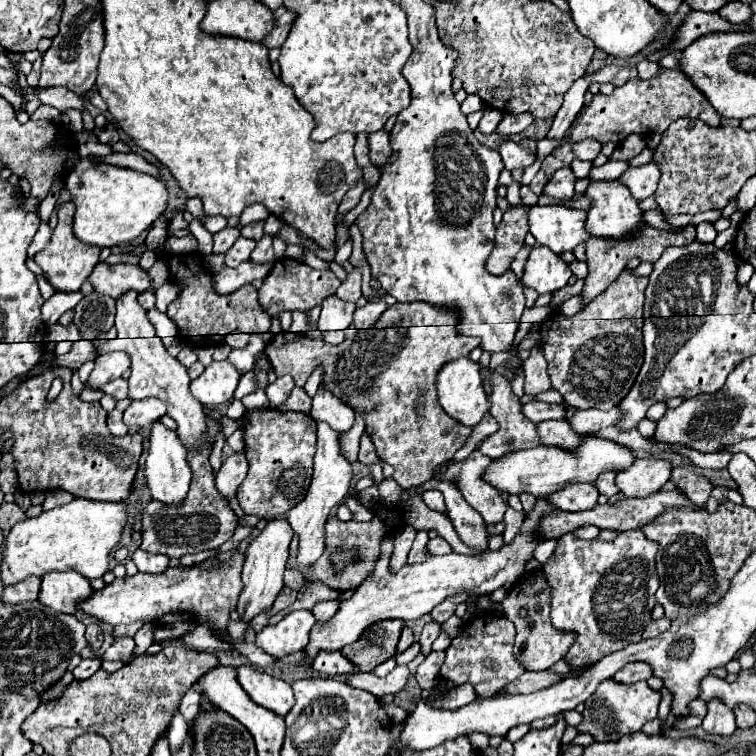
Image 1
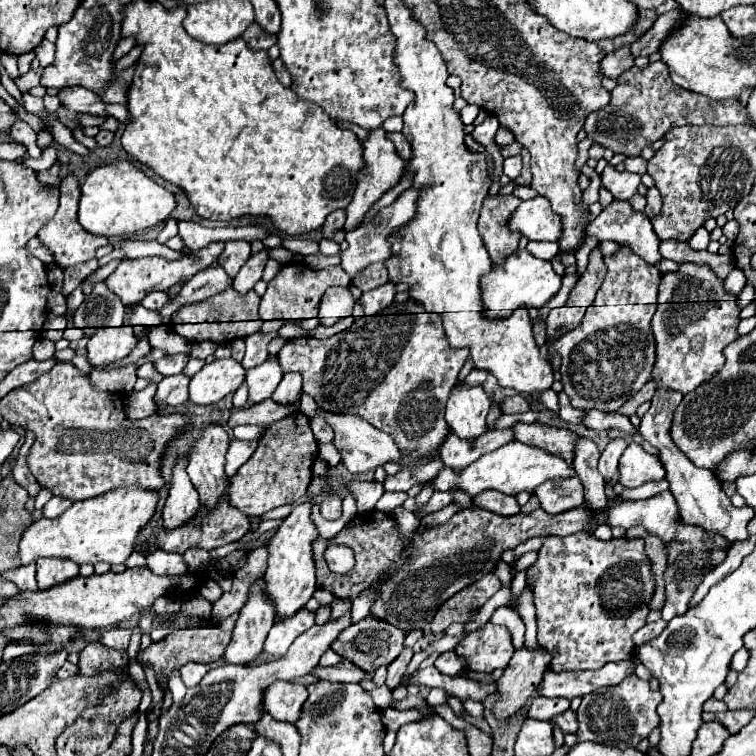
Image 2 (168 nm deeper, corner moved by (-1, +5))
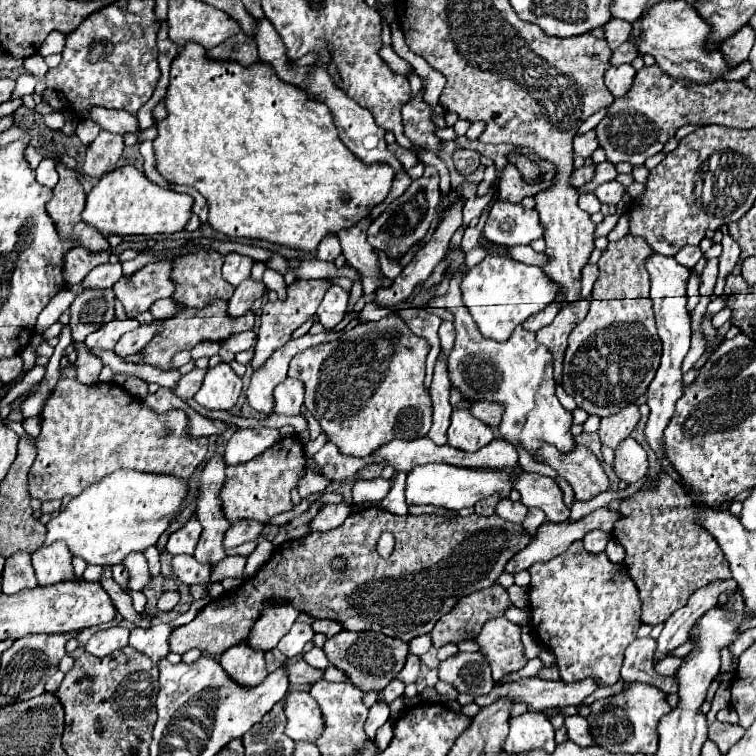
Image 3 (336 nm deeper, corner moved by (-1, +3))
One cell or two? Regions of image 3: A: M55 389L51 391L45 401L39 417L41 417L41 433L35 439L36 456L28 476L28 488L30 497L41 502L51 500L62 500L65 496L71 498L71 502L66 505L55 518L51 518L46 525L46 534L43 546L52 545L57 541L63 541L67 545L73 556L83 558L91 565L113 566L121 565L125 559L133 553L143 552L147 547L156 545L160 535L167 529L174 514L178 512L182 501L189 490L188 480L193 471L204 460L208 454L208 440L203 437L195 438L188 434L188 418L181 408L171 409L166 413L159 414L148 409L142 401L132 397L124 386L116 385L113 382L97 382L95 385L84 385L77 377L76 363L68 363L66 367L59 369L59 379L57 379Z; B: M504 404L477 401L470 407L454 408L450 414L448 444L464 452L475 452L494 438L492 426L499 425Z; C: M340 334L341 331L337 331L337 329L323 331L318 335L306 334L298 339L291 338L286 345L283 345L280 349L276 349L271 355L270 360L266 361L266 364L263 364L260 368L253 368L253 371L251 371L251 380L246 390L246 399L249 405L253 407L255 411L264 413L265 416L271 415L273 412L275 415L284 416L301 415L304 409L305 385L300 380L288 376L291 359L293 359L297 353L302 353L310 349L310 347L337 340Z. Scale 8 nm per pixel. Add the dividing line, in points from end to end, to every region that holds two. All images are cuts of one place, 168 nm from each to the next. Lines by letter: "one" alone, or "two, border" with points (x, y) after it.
A: two, border (187, 480), (131, 468), (118, 468), (71, 498)
B: two, border (470, 407), (473, 415), (491, 426)
C: two, border (287, 375), (272, 392), (273, 411)

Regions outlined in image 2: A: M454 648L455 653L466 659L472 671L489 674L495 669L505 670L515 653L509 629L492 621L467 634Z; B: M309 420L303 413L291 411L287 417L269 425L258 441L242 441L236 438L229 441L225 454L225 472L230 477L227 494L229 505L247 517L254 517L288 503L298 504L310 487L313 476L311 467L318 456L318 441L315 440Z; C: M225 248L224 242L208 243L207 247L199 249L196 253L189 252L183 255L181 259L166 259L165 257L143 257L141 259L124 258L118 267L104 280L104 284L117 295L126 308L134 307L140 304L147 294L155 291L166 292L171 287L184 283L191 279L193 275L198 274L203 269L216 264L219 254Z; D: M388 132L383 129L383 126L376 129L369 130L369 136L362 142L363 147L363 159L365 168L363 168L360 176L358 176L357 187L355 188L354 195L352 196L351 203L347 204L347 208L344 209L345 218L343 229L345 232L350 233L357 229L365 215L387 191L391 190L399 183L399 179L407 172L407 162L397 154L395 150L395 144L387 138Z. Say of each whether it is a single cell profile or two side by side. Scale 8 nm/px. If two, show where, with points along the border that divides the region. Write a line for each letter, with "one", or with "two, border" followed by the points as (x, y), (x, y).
A: one
B: two, border (258, 441), (248, 459), (230, 477)
C: one
D: one

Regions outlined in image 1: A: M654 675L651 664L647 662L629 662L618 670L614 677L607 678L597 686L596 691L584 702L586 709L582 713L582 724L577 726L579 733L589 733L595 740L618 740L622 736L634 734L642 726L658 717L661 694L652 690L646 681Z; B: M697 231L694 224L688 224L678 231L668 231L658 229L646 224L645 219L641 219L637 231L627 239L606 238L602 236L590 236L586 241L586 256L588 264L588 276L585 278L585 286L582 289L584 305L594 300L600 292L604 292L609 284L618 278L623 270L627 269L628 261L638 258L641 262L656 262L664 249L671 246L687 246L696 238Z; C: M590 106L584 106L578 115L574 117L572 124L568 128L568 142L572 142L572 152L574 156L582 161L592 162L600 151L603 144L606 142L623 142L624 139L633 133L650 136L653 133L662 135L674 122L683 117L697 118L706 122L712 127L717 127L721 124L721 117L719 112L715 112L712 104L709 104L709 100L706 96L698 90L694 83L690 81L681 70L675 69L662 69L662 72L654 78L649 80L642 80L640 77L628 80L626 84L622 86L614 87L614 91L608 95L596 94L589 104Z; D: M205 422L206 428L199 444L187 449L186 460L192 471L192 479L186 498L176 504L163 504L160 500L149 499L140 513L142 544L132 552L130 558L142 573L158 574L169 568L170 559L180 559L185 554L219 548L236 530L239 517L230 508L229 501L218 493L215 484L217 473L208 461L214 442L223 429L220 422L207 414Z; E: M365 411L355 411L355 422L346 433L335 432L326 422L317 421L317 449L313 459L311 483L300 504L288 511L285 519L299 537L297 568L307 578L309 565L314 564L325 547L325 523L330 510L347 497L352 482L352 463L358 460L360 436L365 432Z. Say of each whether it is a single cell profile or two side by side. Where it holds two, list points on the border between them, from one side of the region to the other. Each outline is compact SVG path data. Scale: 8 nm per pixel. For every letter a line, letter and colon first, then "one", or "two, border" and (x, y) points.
A: two, border (613, 679), (624, 683), (645, 681)
B: one
C: two, border (573, 143), (585, 137), (593, 137), (602, 144)
D: two, border (139, 548), (152, 553), (163, 553), (170, 558)
E: two, border (343, 433), (340, 437), (340, 447), (351, 463)

